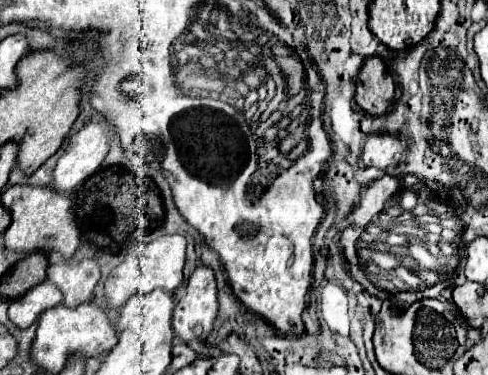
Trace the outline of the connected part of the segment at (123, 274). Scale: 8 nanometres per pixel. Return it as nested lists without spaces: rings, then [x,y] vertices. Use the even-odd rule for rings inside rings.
[[[165,235],[151,243],[137,243],[131,247],[129,257],[117,265],[105,281],[105,297],[109,305],[121,307],[135,293],[151,293],[153,289],[165,289],[173,293],[183,283],[185,267],[185,237],[183,235]]]

